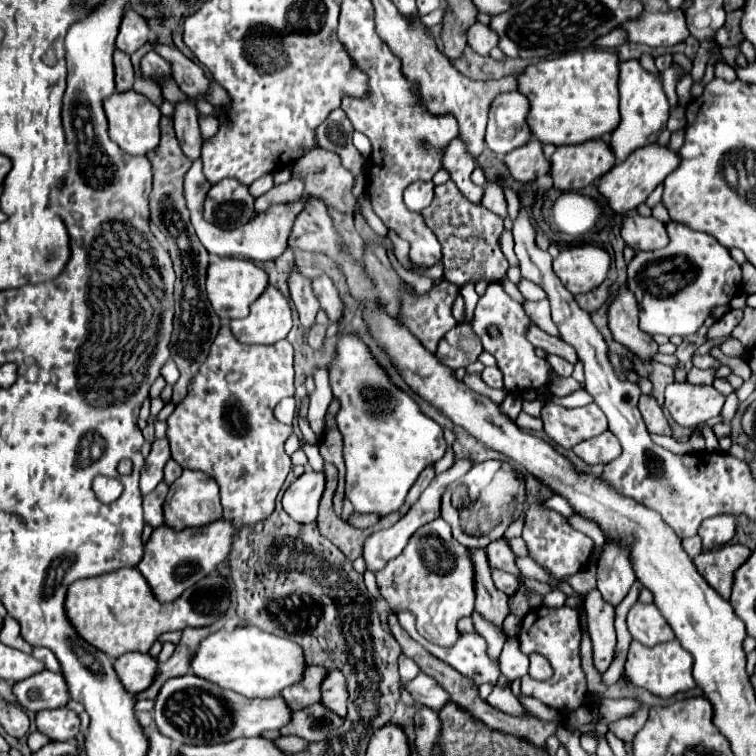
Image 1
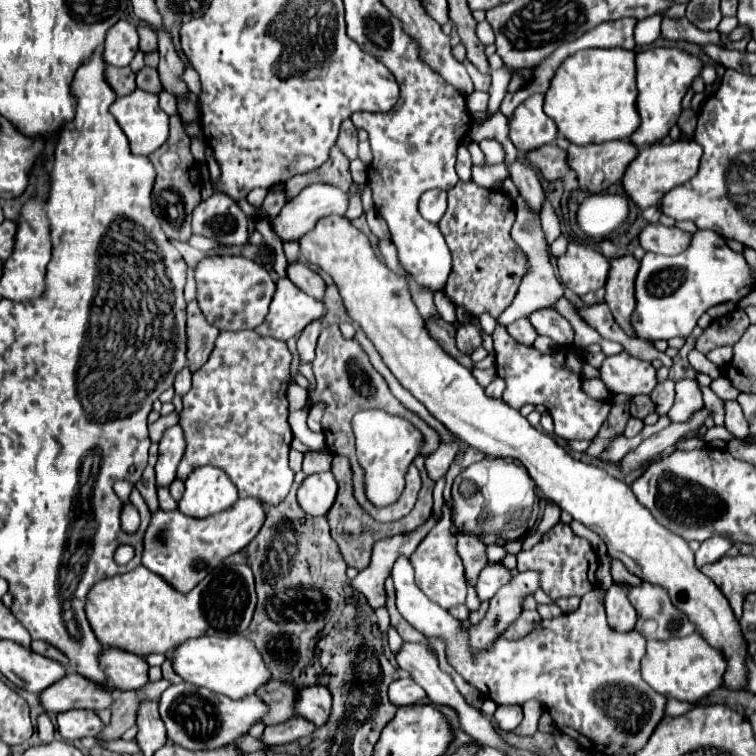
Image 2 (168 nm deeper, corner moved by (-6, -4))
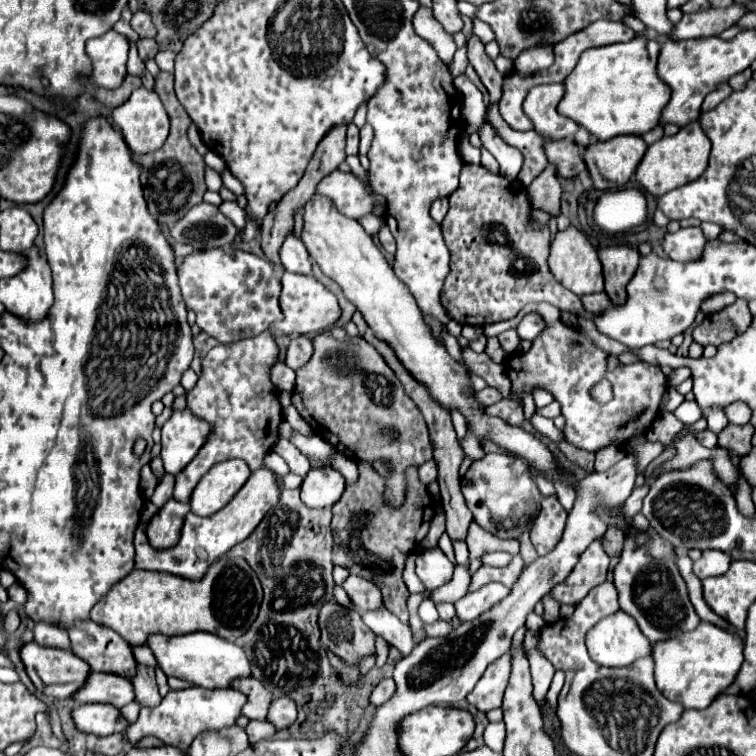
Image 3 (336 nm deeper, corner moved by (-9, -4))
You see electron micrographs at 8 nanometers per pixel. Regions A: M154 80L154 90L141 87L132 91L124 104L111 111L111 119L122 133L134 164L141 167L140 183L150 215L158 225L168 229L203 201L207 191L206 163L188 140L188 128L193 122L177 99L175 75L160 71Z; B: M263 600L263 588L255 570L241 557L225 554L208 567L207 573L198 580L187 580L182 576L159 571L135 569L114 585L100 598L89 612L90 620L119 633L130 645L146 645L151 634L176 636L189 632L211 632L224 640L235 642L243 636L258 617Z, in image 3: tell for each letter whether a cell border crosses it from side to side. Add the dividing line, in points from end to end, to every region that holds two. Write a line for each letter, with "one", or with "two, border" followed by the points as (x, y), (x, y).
A: two, border (152, 91), (159, 98), (168, 116), (168, 134), (163, 144), (153, 151), (132, 154)
B: one

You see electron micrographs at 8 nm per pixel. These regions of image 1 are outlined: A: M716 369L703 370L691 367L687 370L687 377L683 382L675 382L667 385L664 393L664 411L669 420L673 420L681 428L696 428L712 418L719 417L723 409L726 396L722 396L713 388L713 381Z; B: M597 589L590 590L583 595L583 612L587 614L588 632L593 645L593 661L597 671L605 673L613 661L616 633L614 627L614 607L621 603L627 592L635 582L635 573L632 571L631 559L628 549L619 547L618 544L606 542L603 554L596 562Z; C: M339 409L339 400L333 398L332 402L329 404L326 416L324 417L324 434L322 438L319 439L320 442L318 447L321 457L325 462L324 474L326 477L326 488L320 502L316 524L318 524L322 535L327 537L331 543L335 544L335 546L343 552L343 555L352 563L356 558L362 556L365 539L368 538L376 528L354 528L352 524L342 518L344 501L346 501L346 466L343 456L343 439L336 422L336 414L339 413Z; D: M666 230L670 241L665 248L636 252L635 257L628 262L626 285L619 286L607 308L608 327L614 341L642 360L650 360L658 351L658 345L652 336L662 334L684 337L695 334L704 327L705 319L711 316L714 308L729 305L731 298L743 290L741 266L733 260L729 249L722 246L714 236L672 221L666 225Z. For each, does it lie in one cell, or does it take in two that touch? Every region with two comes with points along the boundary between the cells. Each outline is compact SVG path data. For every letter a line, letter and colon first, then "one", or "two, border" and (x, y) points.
A: two, border (685, 381), (695, 385), (711, 385)
B: two, border (597, 588), (601, 597), (613, 607)
C: two, border (325, 463), (331, 462), (337, 468), (337, 486), (333, 495), (333, 509), (341, 517)
D: two, border (626, 284), (638, 305), (638, 325), (651, 336)

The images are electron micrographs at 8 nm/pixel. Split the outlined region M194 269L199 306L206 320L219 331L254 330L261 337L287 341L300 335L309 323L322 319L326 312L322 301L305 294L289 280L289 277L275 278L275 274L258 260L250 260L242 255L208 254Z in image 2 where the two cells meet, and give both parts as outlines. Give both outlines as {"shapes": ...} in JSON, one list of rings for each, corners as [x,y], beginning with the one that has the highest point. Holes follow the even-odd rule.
{"shapes":[[[[208,254],[194,269],[196,298],[213,327],[219,331],[254,330],[263,323],[276,289],[275,274],[266,265],[242,255]]],[[[275,278],[276,289],[270,302],[268,313],[265,315],[262,324],[254,328],[254,332],[261,337],[274,338],[275,340],[287,341],[300,335],[305,327],[314,320],[322,319],[326,312],[322,301],[312,298],[300,290],[288,278]]]]}

